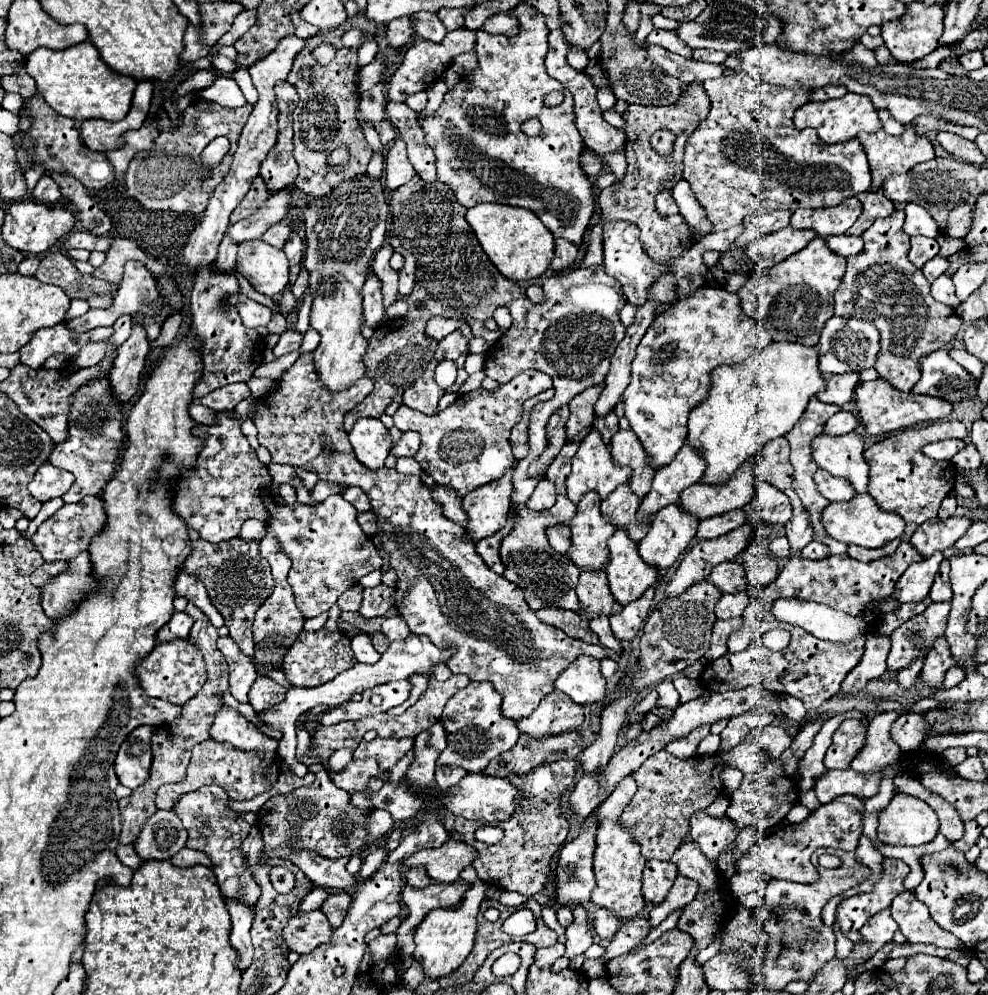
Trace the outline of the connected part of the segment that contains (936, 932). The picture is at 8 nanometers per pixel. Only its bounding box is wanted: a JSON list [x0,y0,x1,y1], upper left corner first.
[892,892,964,948]

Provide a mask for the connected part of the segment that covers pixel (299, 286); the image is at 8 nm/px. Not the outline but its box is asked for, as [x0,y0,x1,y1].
[292,258,308,298]

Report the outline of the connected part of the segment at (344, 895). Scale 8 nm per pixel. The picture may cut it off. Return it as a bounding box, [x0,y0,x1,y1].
[322,892,352,928]

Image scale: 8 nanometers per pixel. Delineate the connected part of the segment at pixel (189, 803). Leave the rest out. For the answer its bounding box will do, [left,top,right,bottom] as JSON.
[174,786,260,904]

